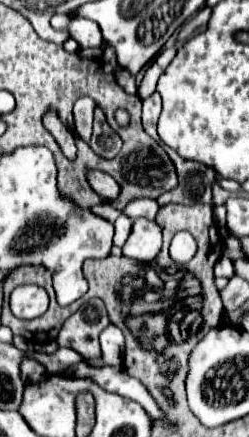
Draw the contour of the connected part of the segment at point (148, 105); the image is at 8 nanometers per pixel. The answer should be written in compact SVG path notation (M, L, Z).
M153 92L149 98L142 101L142 125L145 132L149 136L153 136L155 140L159 140L159 136L157 136L159 114L161 114L161 96L157 92Z

